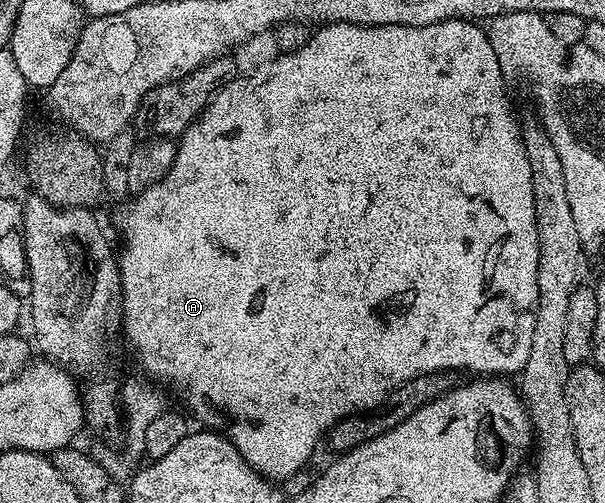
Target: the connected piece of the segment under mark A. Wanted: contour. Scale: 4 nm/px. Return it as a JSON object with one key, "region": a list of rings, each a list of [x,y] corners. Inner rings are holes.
{"region":[[[456,19],[456,20],[454,20],[454,21],[438,21],[438,22],[437,22],[437,23],[433,23],[433,24],[432,24],[432,25],[422,25],[422,26],[421,26],[421,27],[409,27],[409,26],[408,26],[408,25],[354,25],[354,24],[353,24],[353,23],[345,23],[345,22],[344,22],[344,21],[333,21],[333,22],[330,22],[330,23],[323,23],[323,24],[320,24],[320,25],[319,25],[319,26],[318,26],[318,28],[316,28],[316,29],[319,29],[319,30],[317,30],[317,31],[316,31],[316,29],[315,29],[315,30],[314,30],[314,32],[312,32],[312,33],[311,33],[311,34],[310,34],[310,36],[309,36],[309,37],[308,37],[308,39],[307,39],[307,42],[306,42],[306,43],[305,43],[305,47],[301,47],[301,48],[300,48],[300,49],[298,49],[298,50],[297,50],[297,51],[293,51],[293,52],[292,52],[292,53],[280,53],[280,54],[279,54],[279,57],[278,57],[278,58],[277,58],[277,59],[273,59],[273,63],[265,63],[265,67],[261,67],[261,68],[260,68],[260,69],[258,69],[258,70],[257,70],[257,71],[253,71],[253,72],[252,72],[252,73],[248,73],[248,74],[246,74],[246,75],[239,75],[239,76],[236,76],[236,78],[235,78],[235,80],[233,80],[233,81],[229,81],[229,82],[227,82],[227,86],[226,86],[226,87],[225,87],[225,88],[224,88],[224,89],[221,89],[221,90],[219,90],[219,92],[218,92],[218,93],[216,93],[216,94],[215,94],[215,96],[214,96],[214,97],[212,97],[212,99],[211,99],[211,104],[210,104],[210,105],[208,105],[208,106],[207,106],[207,108],[206,108],[206,109],[204,109],[204,110],[203,110],[203,112],[202,112],[202,113],[200,113],[200,114],[199,114],[199,116],[198,116],[198,117],[196,117],[196,118],[195,118],[195,120],[194,120],[194,121],[192,121],[192,123],[191,123],[191,125],[190,125],[190,127],[188,127],[188,129],[186,129],[186,131],[185,131],[185,132],[183,132],[183,133],[182,133],[182,134],[181,134],[181,136],[180,136],[180,137],[179,137],[179,138],[178,138],[178,141],[177,141],[177,148],[176,148],[176,150],[175,150],[175,158],[174,158],[174,159],[173,159],[173,165],[172,165],[172,167],[171,167],[171,170],[170,170],[170,171],[169,171],[169,172],[167,172],[167,174],[165,174],[165,175],[164,175],[164,176],[163,176],[163,178],[161,178],[161,179],[160,179],[160,180],[159,180],[159,181],[158,181],[158,182],[157,182],[157,183],[153,183],[153,184],[152,184],[152,185],[151,185],[151,186],[149,186],[149,188],[147,188],[147,189],[143,189],[143,190],[142,190],[142,191],[140,191],[140,192],[139,192],[139,193],[136,193],[136,194],[134,194],[134,196],[132,196],[132,197],[131,197],[131,198],[130,198],[130,200],[128,200],[128,201],[127,201],[127,202],[126,202],[126,205],[125,205],[125,206],[127,206],[127,210],[125,210],[125,211],[124,211],[124,213],[123,213],[123,218],[121,218],[121,219],[120,219],[120,221],[119,221],[119,229],[120,229],[120,231],[121,231],[121,232],[123,232],[123,241],[124,241],[124,243],[125,243],[125,244],[127,244],[127,246],[125,246],[125,247],[124,247],[124,249],[123,249],[123,250],[121,250],[121,251],[120,251],[120,250],[118,250],[118,253],[117,253],[117,260],[118,260],[118,262],[119,262],[119,274],[120,274],[120,275],[121,275],[121,287],[122,287],[122,288],[123,288],[123,291],[122,291],[122,294],[121,294],[121,337],[122,337],[122,340],[123,340],[123,337],[124,337],[124,339],[125,339],[125,340],[127,340],[127,345],[128,345],[128,347],[129,347],[129,348],[131,348],[131,349],[132,349],[132,351],[133,351],[133,352],[135,352],[135,357],[136,357],[136,359],[137,359],[137,360],[139,360],[139,361],[140,361],[140,363],[141,363],[141,364],[143,364],[143,369],[144,369],[144,371],[143,371],[143,370],[142,370],[142,372],[143,372],[143,373],[144,373],[144,374],[146,374],[146,376],[147,376],[147,377],[148,377],[148,378],[151,378],[151,379],[157,379],[157,378],[155,378],[155,377],[160,377],[160,379],[161,379],[161,380],[163,380],[163,381],[164,381],[164,382],[163,382],[163,381],[161,381],[161,380],[159,380],[159,381],[160,381],[160,382],[162,382],[162,384],[163,384],[163,385],[164,385],[164,386],[167,386],[167,385],[172,385],[172,387],[173,387],[173,388],[175,388],[175,389],[176,389],[176,391],[177,391],[177,392],[179,392],[179,393],[180,393],[180,395],[181,395],[181,396],[183,396],[183,401],[184,401],[184,403],[185,403],[185,404],[187,404],[187,405],[188,405],[188,407],[189,407],[189,408],[191,408],[191,409],[192,409],[192,411],[193,411],[193,412],[195,412],[195,413],[196,413],[196,415],[197,415],[197,416],[199,416],[199,417],[200,417],[200,419],[201,419],[201,420],[203,420],[203,421],[204,421],[204,423],[205,423],[205,424],[207,424],[207,425],[204,425],[204,426],[207,426],[207,427],[211,427],[211,426],[214,426],[214,425],[211,425],[211,424],[213,424],[213,423],[214,423],[214,421],[215,421],[215,405],[216,405],[216,407],[217,407],[217,408],[219,408],[219,409],[220,409],[220,411],[221,411],[221,412],[223,412],[223,413],[224,413],[224,415],[225,415],[225,416],[227,416],[227,417],[228,417],[228,419],[229,419],[229,420],[231,420],[231,421],[235,421],[235,422],[233,422],[233,423],[232,423],[232,425],[231,425],[231,426],[229,426],[229,427],[228,427],[228,429],[225,429],[225,433],[226,433],[226,436],[228,436],[228,437],[230,437],[230,439],[231,439],[231,442],[232,442],[232,443],[233,443],[233,447],[237,447],[237,451],[238,451],[238,452],[239,452],[239,454],[241,454],[241,456],[242,456],[242,457],[243,457],[243,458],[244,458],[244,459],[245,459],[245,463],[249,463],[249,467],[253,467],[253,468],[254,468],[254,469],[255,469],[255,470],[257,470],[257,471],[258,471],[258,472],[259,472],[259,473],[260,473],[260,475],[262,475],[262,476],[263,476],[263,477],[267,477],[267,478],[269,478],[269,480],[271,480],[271,481],[273,481],[273,482],[276,482],[276,483],[283,483],[283,480],[285,480],[285,479],[286,479],[286,477],[291,477],[291,476],[293,476],[293,475],[294,475],[294,473],[299,473],[299,472],[301,472],[301,471],[302,471],[302,469],[303,469],[303,468],[305,468],[305,467],[306,467],[306,465],[307,465],[307,460],[309,460],[309,459],[310,459],[310,457],[311,457],[311,456],[313,456],[313,455],[314,455],[314,453],[315,453],[315,444],[317,444],[317,443],[318,443],[318,441],[319,441],[319,440],[321,440],[321,439],[322,439],[322,437],[323,437],[323,440],[324,440],[324,437],[325,437],[325,434],[326,434],[326,433],[327,433],[327,432],[328,432],[328,431],[330,431],[330,430],[331,430],[331,429],[332,429],[332,427],[333,427],[333,426],[335,426],[335,425],[336,425],[336,423],[338,423],[338,421],[342,421],[342,420],[343,420],[343,418],[345,418],[345,417],[354,417],[354,416],[356,416],[356,415],[366,415],[366,414],[368,414],[368,413],[370,413],[370,412],[372,412],[372,411],[374,411],[374,410],[376,410],[376,409],[378,409],[378,408],[379,408],[379,406],[380,406],[380,405],[382,405],[382,404],[383,404],[383,402],[384,402],[384,401],[386,401],[386,399],[387,399],[387,397],[388,397],[388,396],[389,396],[389,394],[391,394],[391,393],[392,393],[392,391],[394,391],[394,389],[396,389],[396,388],[397,388],[397,387],[401,387],[401,386],[402,386],[402,385],[404,385],[404,383],[406,383],[406,381],[412,381],[412,380],[413,380],[413,379],[417,379],[417,378],[418,378],[418,377],[420,377],[420,376],[421,376],[421,375],[425,375],[425,374],[426,374],[426,373],[442,373],[442,372],[444,372],[444,371],[456,371],[456,370],[455,370],[455,369],[464,369],[464,371],[465,371],[465,372],[467,372],[467,375],[511,375],[511,374],[507,374],[507,373],[515,373],[515,375],[519,375],[519,374],[522,374],[522,371],[523,371],[523,368],[524,368],[524,367],[525,367],[525,363],[526,363],[526,362],[527,362],[527,360],[528,360],[528,359],[529,359],[529,347],[530,347],[530,346],[531,346],[531,340],[532,340],[532,339],[533,339],[533,323],[534,323],[534,322],[535,322],[535,312],[536,312],[536,311],[537,311],[537,299],[538,299],[538,298],[539,298],[539,292],[538,292],[538,291],[537,291],[537,259],[538,259],[538,258],[539,258],[539,240],[538,240],[538,239],[537,239],[537,223],[536,223],[536,222],[535,222],[535,204],[534,204],[534,203],[533,203],[533,175],[529,175],[529,159],[528,159],[528,158],[527,158],[527,156],[526,156],[526,155],[525,155],[525,147],[524,147],[524,146],[523,146],[523,134],[522,134],[522,132],[521,132],[521,121],[520,121],[520,118],[518,118],[518,119],[517,119],[517,118],[515,118],[515,113],[514,113],[514,111],[513,111],[513,110],[511,110],[511,101],[510,101],[510,99],[509,99],[509,98],[507,98],[507,88],[509,88],[509,85],[508,85],[508,82],[507,82],[507,81],[506,81],[506,80],[505,80],[505,78],[504,78],[504,76],[503,76],[503,72],[502,72],[502,71],[501,71],[501,63],[497,63],[497,55],[496,55],[496,54],[495,54],[495,52],[494,52],[494,51],[493,51],[493,47],[492,47],[492,46],[491,46],[491,41],[490,41],[490,39],[489,39],[489,38],[488,38],[488,37],[487,37],[487,35],[486,35],[486,32],[484,32],[484,30],[483,30],[483,29],[482,29],[482,28],[480,28],[480,29],[478,29],[478,27],[477,27],[477,26],[475,26],[475,25],[478,25],[478,24],[476,24],[476,22],[475,22],[475,21],[474,21],[474,20],[471,20],[471,19]]]}

